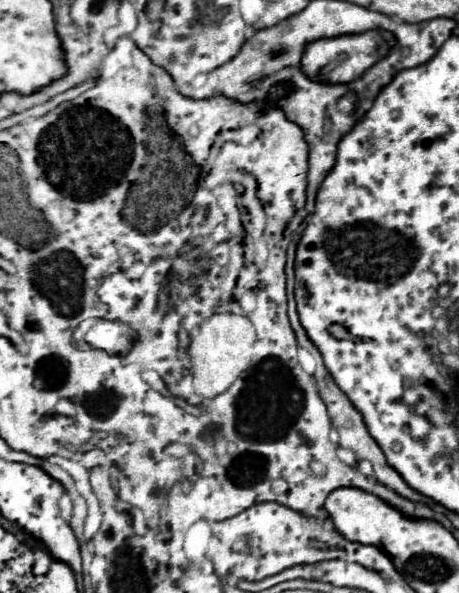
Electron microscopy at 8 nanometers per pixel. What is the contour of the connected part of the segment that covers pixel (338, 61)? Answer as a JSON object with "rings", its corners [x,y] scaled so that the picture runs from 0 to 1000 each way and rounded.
{"rings":[[[806,49],[780,59],[741,59],[728,66],[697,66],[667,79],[658,93],[658,116],[671,130],[684,133],[706,133],[715,140],[763,140],[776,130],[784,130],[797,116],[806,116],[815,106],[837,99],[858,76],[858,56],[837,49]]]}

